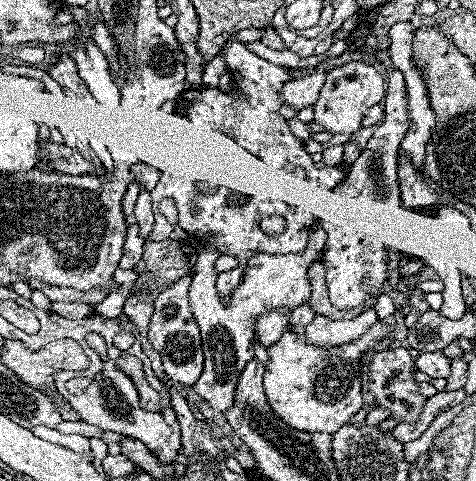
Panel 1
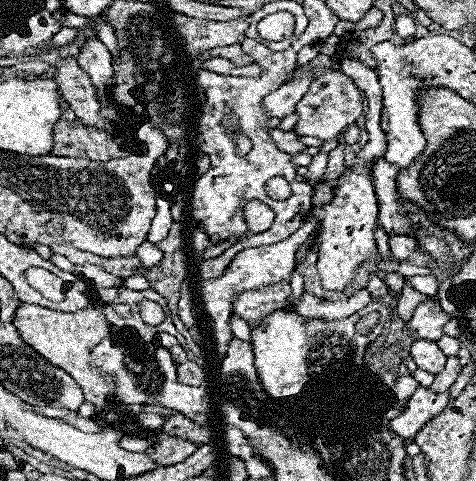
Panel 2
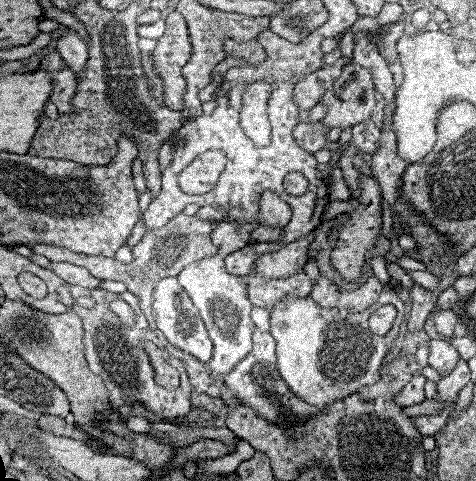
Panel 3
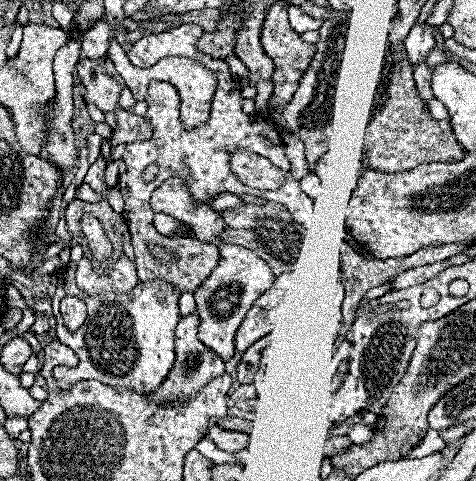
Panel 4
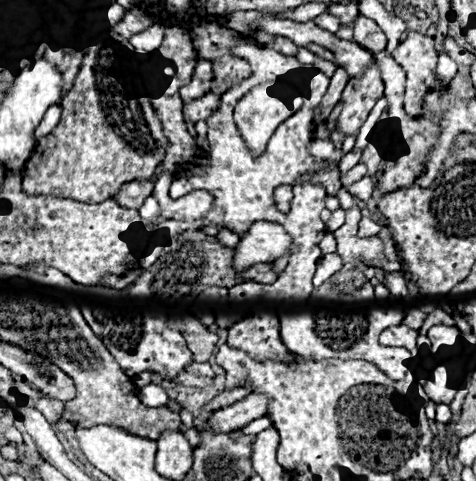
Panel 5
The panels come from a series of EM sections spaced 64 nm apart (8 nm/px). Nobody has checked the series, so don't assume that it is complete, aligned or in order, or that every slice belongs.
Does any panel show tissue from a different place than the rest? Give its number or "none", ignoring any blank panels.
none

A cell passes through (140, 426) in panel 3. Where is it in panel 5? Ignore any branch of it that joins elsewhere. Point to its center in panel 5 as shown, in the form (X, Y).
(154, 396)

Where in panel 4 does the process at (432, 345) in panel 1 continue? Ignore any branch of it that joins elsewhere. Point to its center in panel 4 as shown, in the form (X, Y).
(12, 316)

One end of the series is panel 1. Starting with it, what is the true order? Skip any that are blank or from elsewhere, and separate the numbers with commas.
1, 2, 3, 4, 5

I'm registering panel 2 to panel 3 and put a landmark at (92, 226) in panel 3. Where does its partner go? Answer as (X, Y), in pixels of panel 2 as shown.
(110, 222)

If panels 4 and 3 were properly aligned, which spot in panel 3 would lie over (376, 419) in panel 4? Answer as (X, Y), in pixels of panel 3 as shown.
(128, 410)

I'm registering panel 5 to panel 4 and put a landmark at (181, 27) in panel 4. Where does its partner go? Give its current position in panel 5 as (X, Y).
(273, 52)

